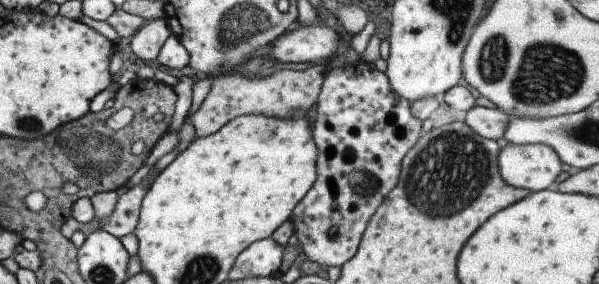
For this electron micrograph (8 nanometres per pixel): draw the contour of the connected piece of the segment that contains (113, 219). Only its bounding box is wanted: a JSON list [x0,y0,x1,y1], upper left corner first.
[100,174,150,238]

